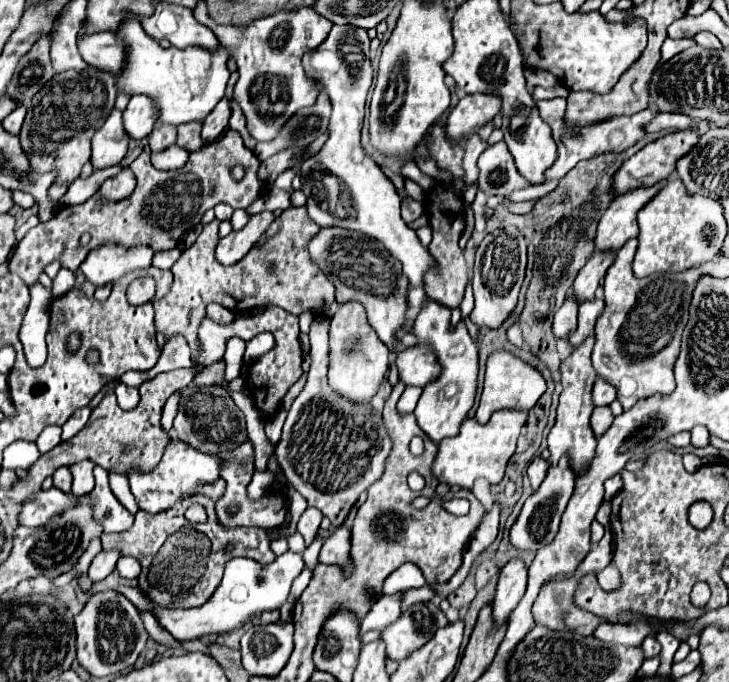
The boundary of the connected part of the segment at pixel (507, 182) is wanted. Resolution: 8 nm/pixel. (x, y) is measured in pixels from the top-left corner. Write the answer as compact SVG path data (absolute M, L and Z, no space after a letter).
M504 141L490 145L486 149L486 153L480 155L480 159L478 159L478 189L480 191L484 191L486 195L504 197L504 195L508 195L516 189L524 189L524 187L528 187L528 183L526 183L526 179L522 179L518 175L518 169L514 167L514 159L510 159L510 151Z

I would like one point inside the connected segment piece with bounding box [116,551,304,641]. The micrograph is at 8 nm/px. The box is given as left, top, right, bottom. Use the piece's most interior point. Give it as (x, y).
(247, 588)

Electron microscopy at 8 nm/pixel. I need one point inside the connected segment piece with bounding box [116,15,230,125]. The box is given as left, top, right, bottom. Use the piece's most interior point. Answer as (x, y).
(186, 83)

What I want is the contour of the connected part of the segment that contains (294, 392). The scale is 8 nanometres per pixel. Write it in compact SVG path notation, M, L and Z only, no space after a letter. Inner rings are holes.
M302 377L288 393L286 393L286 399L284 399L284 411L288 411L290 409L290 405L292 405L292 401L302 393L302 389L304 389L304 383L306 383L306 377Z

